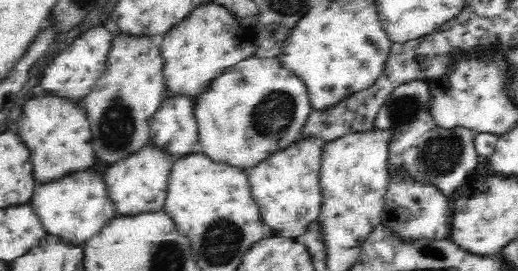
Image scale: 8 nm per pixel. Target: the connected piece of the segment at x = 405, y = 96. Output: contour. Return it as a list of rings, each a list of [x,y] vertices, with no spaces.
[[[427,80],[402,84],[396,88],[382,108],[377,112],[375,128],[396,129],[389,144],[390,173],[403,168],[408,176],[431,181],[436,188],[442,188],[450,197],[453,193],[473,181],[478,157],[472,138],[474,133],[466,128],[444,129],[436,126],[428,112],[428,100],[432,98],[433,87]]]

